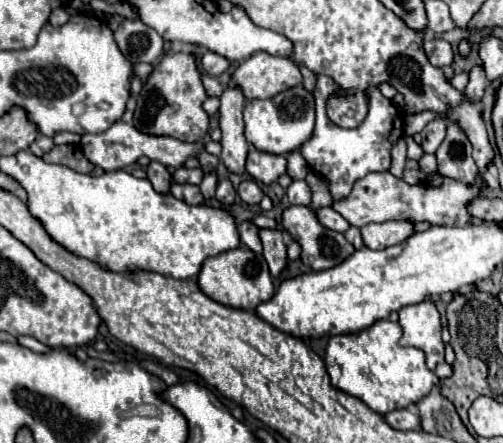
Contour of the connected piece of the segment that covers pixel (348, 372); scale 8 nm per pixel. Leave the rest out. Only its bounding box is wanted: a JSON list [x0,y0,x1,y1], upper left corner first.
[326,320,436,414]

